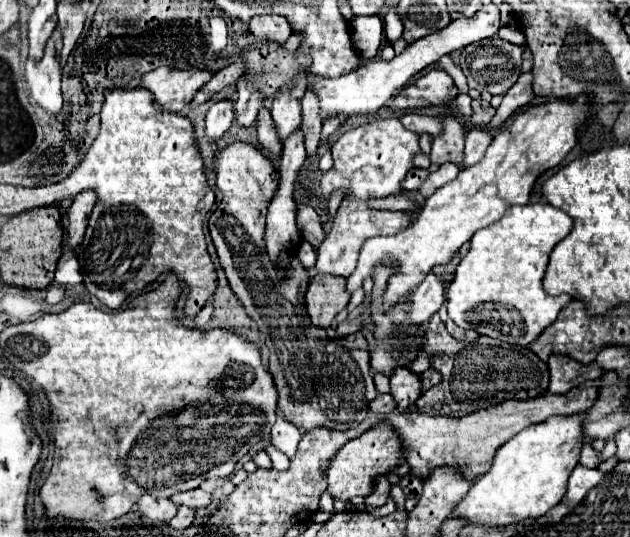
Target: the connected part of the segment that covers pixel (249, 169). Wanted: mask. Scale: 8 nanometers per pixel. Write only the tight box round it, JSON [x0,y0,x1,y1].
[208,140,376,430]

